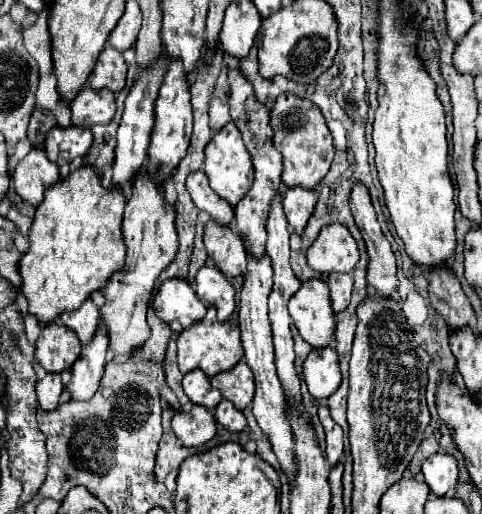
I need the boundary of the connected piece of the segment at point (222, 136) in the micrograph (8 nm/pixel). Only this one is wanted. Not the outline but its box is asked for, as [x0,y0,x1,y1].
[204,122,254,206]

